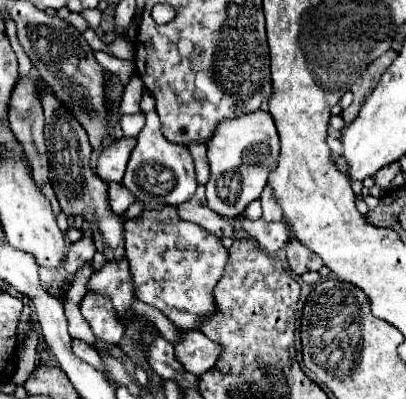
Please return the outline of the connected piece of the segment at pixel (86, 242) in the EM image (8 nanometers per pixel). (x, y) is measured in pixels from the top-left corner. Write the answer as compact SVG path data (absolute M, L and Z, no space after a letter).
M82 237L80 241L72 243L66 253L66 261L64 261L66 271L76 273L80 267L84 267L88 261L92 261L94 253L96 253L96 247L94 247L92 237Z

